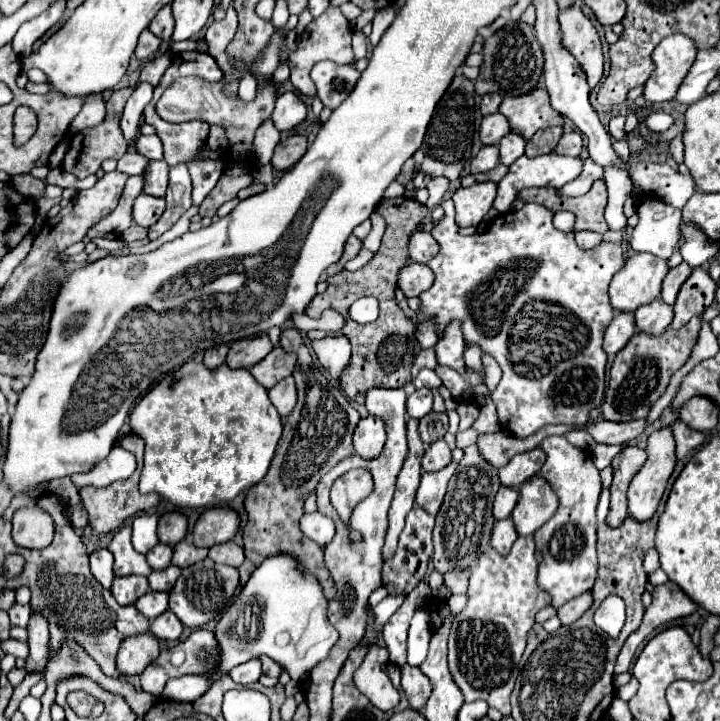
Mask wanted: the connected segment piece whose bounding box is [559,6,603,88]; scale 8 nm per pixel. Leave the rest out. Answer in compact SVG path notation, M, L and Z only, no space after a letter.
M571 6L559 12L559 24L565 40L565 48L577 58L587 74L587 82L595 88L603 76L603 52L597 30L579 6Z

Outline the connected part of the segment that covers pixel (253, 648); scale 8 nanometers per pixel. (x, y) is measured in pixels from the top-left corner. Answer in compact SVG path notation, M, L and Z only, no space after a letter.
M271 556L259 568L255 568L233 606L219 620L215 632L221 644L221 672L229 672L237 664L267 654L269 658L277 660L295 682L309 678L313 666L329 656L329 650L339 636L327 620L327 598L323 596L317 578L311 576L297 560L293 560L293 556Z

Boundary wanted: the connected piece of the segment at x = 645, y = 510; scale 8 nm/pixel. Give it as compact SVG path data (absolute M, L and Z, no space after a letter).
M669 428L651 432L645 450L647 450L647 462L633 476L633 480L629 484L629 492L627 492L629 516L633 516L637 522L645 522L655 514L655 510L659 506L659 500L663 496L663 490L667 486L667 480L673 474L673 468L675 468L675 462L677 462L677 458L675 458L675 440L673 440L673 434L669 432Z

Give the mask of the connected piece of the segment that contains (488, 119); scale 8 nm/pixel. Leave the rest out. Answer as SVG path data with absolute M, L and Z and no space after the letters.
M501 112L483 116L481 130L479 130L483 144L499 144L499 140L509 132L511 132L511 126L509 126L507 118Z

